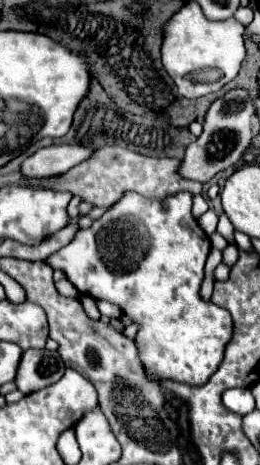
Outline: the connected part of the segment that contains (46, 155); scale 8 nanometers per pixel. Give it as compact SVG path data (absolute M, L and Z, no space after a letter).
M78 143L50 145L26 157L26 161L20 165L20 171L26 177L56 177L56 175L66 173L66 169L72 169L74 165L82 163L90 155L92 151Z

